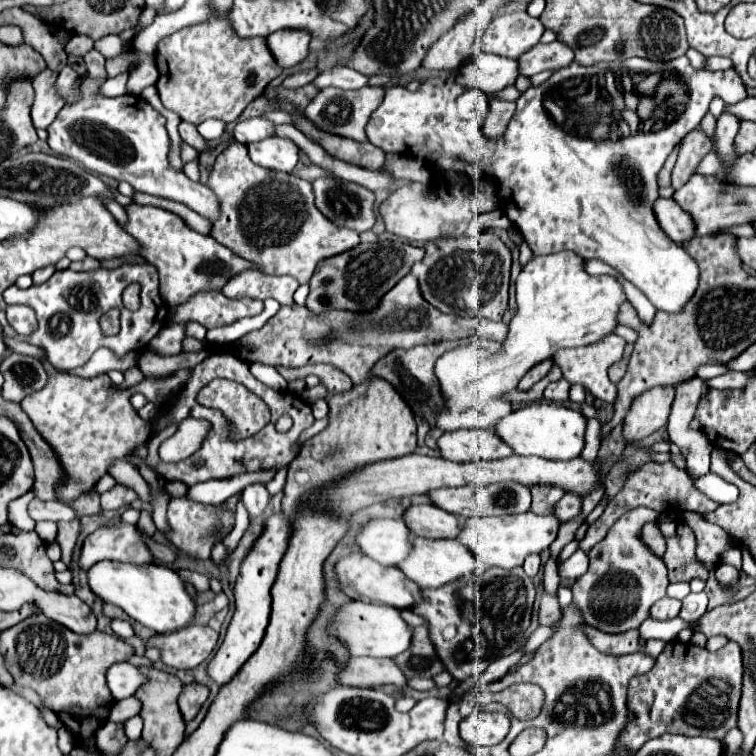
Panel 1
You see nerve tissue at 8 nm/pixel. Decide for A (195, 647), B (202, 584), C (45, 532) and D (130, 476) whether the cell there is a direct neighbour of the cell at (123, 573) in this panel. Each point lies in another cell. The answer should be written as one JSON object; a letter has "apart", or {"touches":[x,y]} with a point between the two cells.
{"A":{"touches":[174,630]},"B":{"touches":[179,575]},"C":"apart","D":"apart"}

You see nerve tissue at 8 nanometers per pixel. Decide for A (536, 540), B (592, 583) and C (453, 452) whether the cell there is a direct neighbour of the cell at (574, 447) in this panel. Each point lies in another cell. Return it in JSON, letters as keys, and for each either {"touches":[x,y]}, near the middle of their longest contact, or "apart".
{"A":"apart","B":"apart","C":{"touches":[503,441]}}

